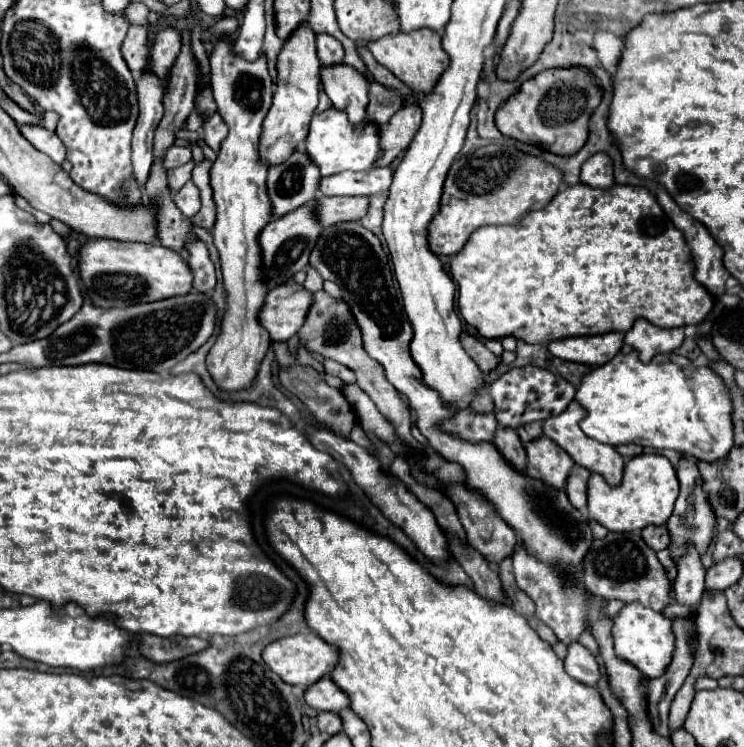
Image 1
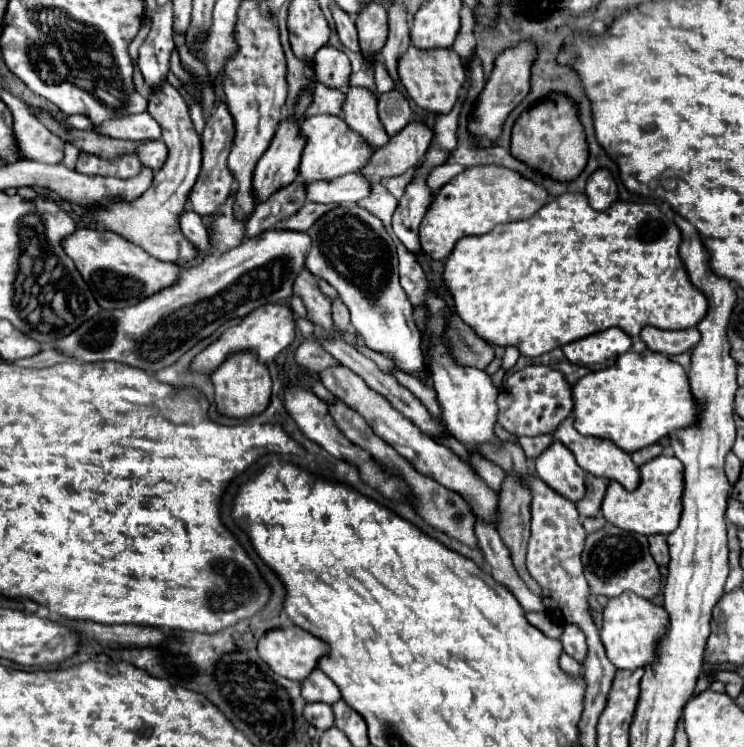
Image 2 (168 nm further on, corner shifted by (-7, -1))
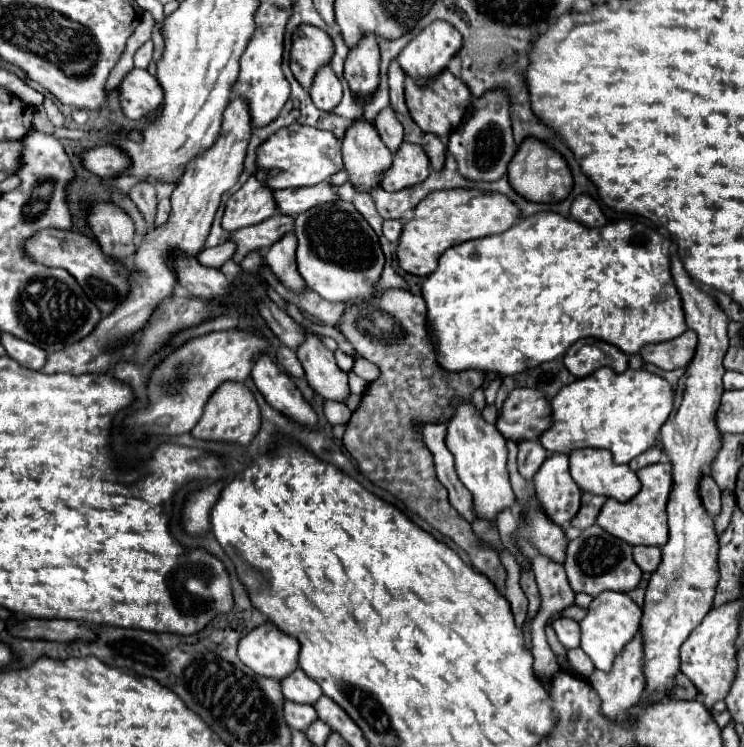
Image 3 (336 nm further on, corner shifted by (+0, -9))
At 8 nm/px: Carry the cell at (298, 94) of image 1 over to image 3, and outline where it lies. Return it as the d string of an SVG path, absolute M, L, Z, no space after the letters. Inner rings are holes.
M251 177L249 183L245 183L235 195L229 197L225 203L225 213L221 219L221 227L229 233L261 223L267 217L271 217L277 211L273 201L273 191L263 187L257 179Z

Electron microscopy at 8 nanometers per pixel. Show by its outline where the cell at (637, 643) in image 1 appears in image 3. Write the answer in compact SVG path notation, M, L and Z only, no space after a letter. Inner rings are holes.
M605 591L599 593L587 607L587 615L579 623L581 627L581 649L589 655L593 665L601 671L609 671L615 655L633 639L641 623L641 607L627 593Z

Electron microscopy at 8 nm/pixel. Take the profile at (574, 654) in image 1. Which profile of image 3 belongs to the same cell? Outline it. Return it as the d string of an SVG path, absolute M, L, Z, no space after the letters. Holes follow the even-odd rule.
M559 617L555 623L553 623L553 629L559 637L559 641L563 643L565 649L573 649L573 647L579 647L579 625L575 619L569 619L569 617Z

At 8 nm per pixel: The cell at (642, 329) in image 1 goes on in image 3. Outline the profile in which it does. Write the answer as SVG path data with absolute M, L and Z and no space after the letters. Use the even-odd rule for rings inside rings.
M687 329L679 339L645 345L641 349L641 357L643 361L657 365L659 369L679 369L689 365L689 361L695 355L695 349L697 349L697 335L695 331Z

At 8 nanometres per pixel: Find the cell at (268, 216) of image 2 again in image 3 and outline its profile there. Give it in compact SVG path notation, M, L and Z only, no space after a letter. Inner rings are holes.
M227 241L227 243L223 243L223 245L219 245L219 247L203 249L203 251L197 255L197 259L199 259L199 263L205 265L205 267L215 267L215 269L219 269L227 259L233 257L233 253L235 253L235 245L233 245L231 241Z

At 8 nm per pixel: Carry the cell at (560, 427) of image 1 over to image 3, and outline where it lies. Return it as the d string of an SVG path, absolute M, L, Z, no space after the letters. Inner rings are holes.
M605 449L571 451L569 461L571 477L587 493L628 501L641 489L637 475L627 465L617 465Z

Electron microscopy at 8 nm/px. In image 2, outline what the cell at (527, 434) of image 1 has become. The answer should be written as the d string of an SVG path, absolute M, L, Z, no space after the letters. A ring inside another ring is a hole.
M548 433L546 435L538 435L538 437L520 437L518 439L518 443L522 445L522 449L524 449L528 459L536 459L552 441L554 441L554 437L548 435Z

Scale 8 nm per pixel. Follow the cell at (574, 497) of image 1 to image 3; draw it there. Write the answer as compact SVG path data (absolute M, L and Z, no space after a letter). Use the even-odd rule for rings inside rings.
M583 493L581 509L579 509L579 513L573 517L571 525L577 527L577 529L587 529L587 527L591 527L591 525L595 523L595 519L597 519L597 515L599 515L599 511L601 511L601 507L603 507L605 501L607 501L607 499L601 497L601 495Z

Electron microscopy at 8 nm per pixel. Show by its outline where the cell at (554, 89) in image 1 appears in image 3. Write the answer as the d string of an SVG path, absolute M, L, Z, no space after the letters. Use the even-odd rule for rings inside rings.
M527 139L521 143L513 161L509 163L507 179L509 179L509 185L515 189L515 193L519 193L531 203L561 203L567 199L567 195L573 189L571 171L565 159L545 143L541 145L539 139Z

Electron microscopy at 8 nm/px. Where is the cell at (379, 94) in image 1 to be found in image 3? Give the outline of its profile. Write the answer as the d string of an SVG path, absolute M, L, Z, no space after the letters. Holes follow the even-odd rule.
M391 107L383 109L375 119L375 127L377 127L383 143L389 147L389 151L395 153L403 143L403 125L397 121L395 111Z

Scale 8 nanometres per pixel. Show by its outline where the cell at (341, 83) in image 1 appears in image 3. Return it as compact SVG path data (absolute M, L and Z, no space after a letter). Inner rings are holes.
M355 121L343 139L343 161L353 187L369 193L381 185L381 177L391 167L393 155L371 123Z

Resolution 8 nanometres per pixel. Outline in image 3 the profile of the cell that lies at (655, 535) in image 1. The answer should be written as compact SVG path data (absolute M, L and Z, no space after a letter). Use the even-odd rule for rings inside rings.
M635 547L633 549L633 557L635 557L635 563L639 565L641 571L649 571L653 573L659 563L661 563L661 549L659 547Z

